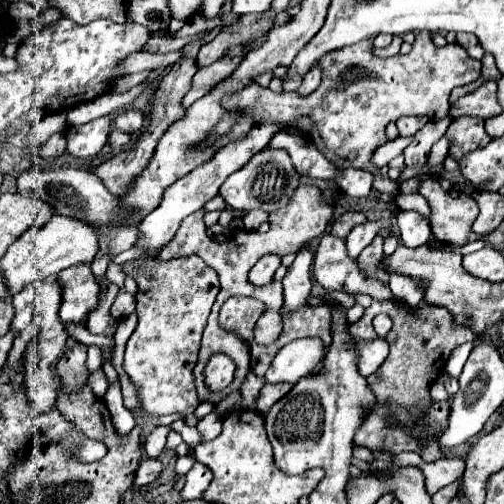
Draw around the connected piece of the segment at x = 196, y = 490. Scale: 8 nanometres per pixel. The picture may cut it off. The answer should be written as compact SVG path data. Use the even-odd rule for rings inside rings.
M196 463L188 473L186 473L186 485L182 489L184 499L200 499L204 491L208 489L212 481L212 471L206 465Z

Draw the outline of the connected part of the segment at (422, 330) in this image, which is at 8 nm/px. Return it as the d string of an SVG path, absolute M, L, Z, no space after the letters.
M372 303L364 311L364 317L358 323L350 325L352 335L360 339L376 339L372 319L378 313L386 313L392 319L392 329L386 335L386 341L390 343L390 355L384 361L384 365L374 375L368 377L368 387L372 389L372 393L380 403L388 401L388 403L398 403L402 407L414 407L414 405L428 407L430 403L428 389L438 377L442 363L450 357L454 347L474 339L472 331L452 327L452 317L442 307L422 307L420 315L414 317L400 307L394 307L392 303Z

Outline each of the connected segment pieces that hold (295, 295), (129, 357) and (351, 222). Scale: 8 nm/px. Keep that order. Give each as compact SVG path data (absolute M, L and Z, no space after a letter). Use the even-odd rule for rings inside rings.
M304 247L296 253L294 263L288 267L288 273L284 277L284 307L286 311L296 311L298 307L306 305L306 297L310 295L312 289L312 279L310 279L310 265L312 265L314 253L310 247Z
M198 255L190 257L176 257L162 261L158 257L142 259L142 261L126 261L122 265L124 275L132 275L138 283L136 294L135 313L138 315L138 327L128 339L126 355L124 355L124 369L138 387L140 407L146 415L158 417L158 415L188 415L194 413L194 409L200 405L196 385L194 385L194 367L198 363L198 351L200 351L200 339L206 327L206 319L210 315L210 309L216 301L216 295L220 291L218 275L212 267L208 267Z
M346 211L342 213L340 217L336 217L330 225L330 235L336 235L336 237L348 237L348 233L352 231L352 227L360 225L360 223L366 223L366 217L364 213L360 211Z

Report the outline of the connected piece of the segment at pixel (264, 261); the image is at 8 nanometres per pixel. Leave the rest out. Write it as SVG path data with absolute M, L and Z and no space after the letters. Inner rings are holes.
M276 253L264 255L264 257L252 267L252 271L250 271L250 283L258 285L258 287L270 283L278 267L280 267L280 255L276 255Z

